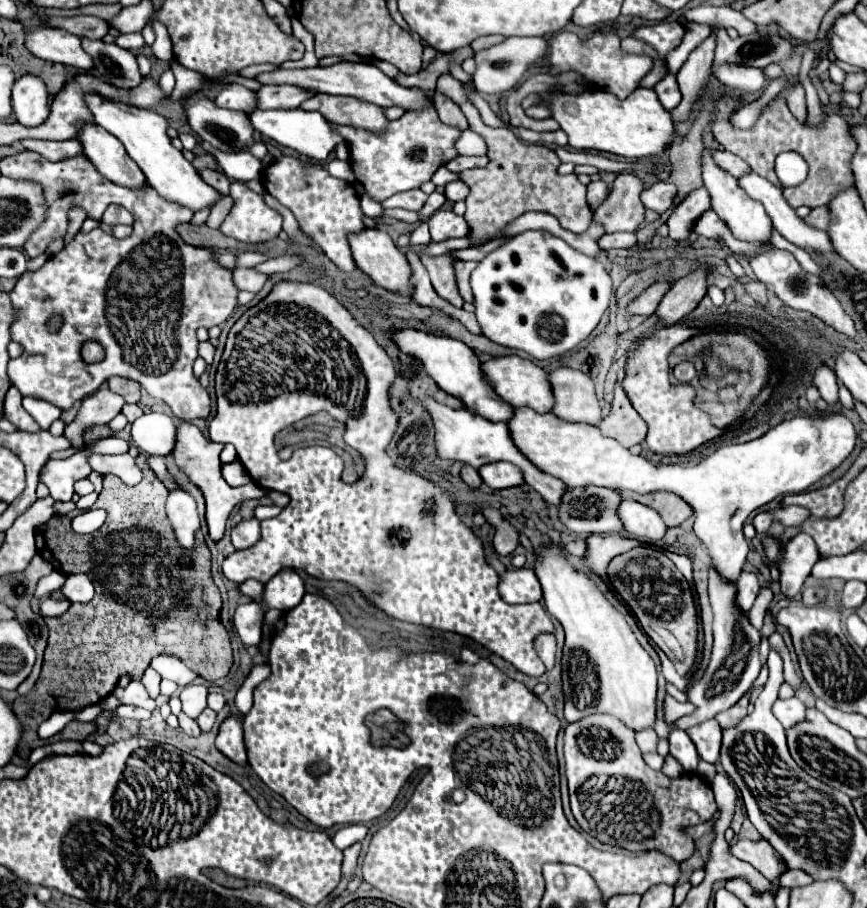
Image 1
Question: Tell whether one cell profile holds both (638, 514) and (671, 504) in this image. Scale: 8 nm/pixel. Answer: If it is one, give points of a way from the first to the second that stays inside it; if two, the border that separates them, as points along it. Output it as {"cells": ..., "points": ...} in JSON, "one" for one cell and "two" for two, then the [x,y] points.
{"cells":"two","points":[[622,500],[635,500],[654,509],[661,515],[668,528]]}

